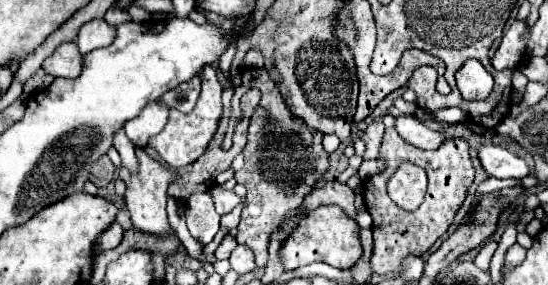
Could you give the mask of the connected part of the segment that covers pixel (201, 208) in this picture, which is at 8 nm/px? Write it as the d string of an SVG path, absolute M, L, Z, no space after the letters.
M193 192L185 202L185 216L187 228L199 244L209 244L219 230L219 214L215 212L211 192Z

